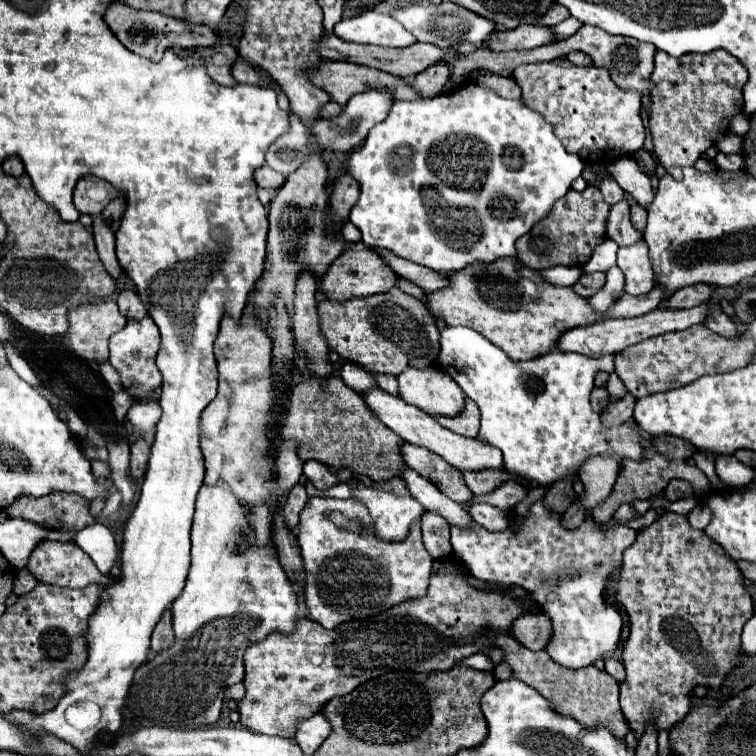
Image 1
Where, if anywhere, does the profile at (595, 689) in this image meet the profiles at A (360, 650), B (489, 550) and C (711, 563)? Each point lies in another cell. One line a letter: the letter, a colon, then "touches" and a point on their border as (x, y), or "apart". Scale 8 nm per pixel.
A: touches (499, 634)
B: touches (564, 665)
C: touches (621, 708)

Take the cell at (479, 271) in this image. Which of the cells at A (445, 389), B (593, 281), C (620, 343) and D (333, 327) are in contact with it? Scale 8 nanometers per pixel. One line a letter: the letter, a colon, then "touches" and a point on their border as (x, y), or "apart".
A: apart
B: touches (579, 294)
C: touches (602, 321)
D: touches (429, 310)

